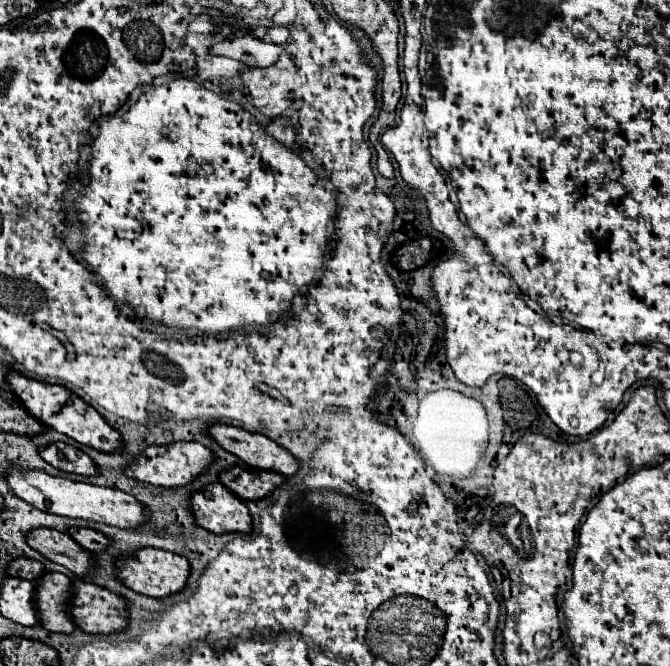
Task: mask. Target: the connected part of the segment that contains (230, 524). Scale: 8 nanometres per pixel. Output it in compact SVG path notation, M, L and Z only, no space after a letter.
M220 482L208 484L206 490L194 492L190 496L190 512L194 514L194 522L198 526L214 534L246 534L252 530L252 518L246 504Z

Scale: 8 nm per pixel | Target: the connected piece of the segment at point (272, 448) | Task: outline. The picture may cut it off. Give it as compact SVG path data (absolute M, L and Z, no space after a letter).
M210 424L206 430L224 450L232 452L240 460L244 460L248 466L260 468L260 470L274 470L282 476L292 476L298 470L298 460L278 446L274 440L252 434L236 426L226 424Z

